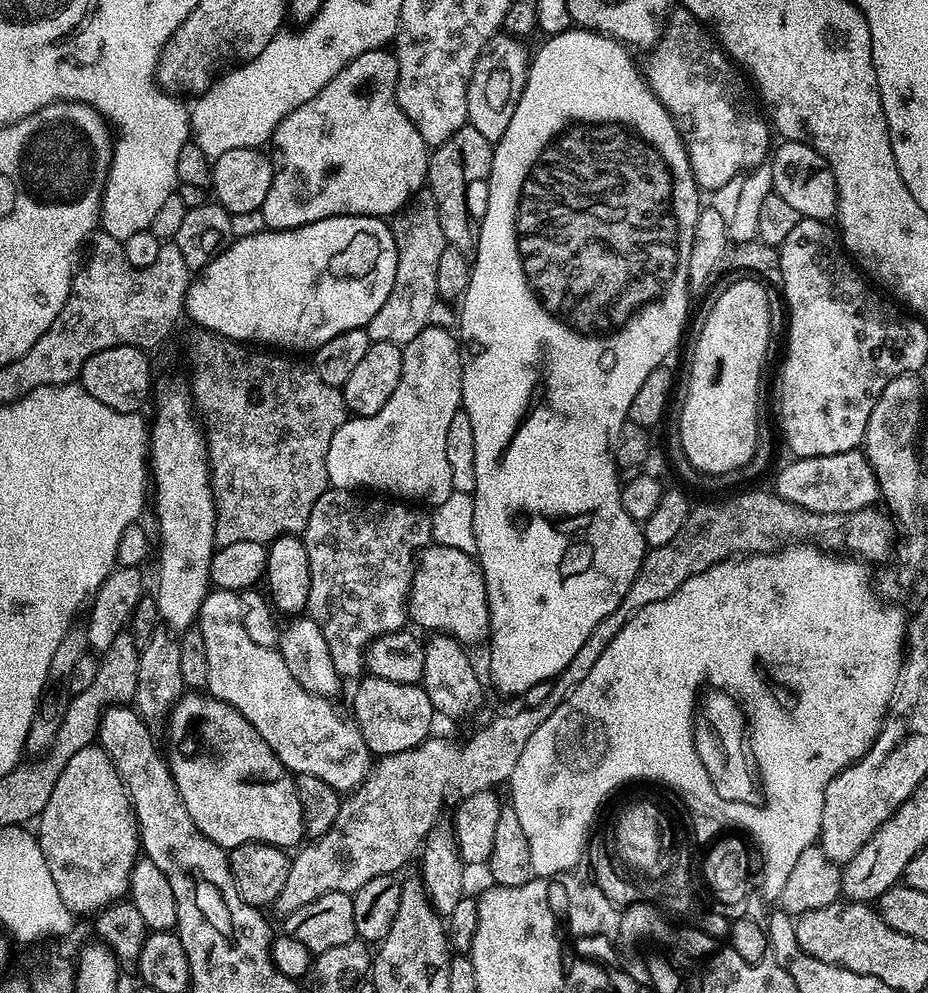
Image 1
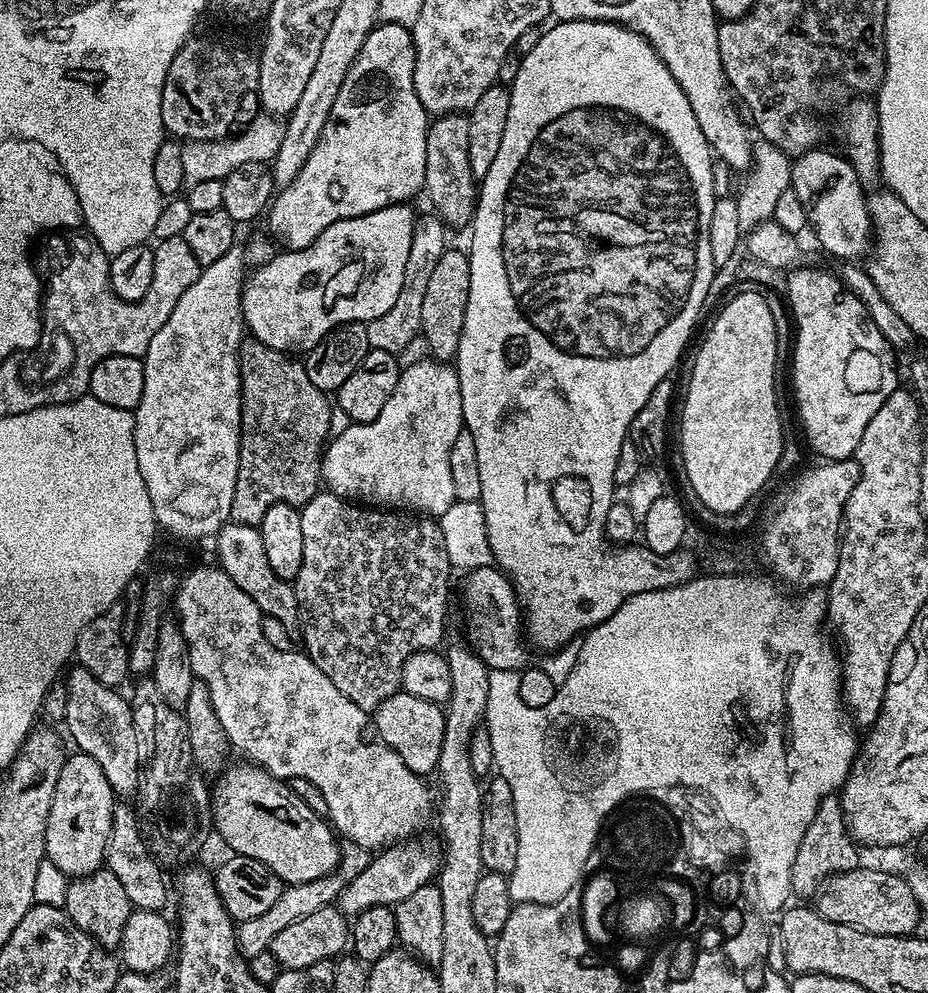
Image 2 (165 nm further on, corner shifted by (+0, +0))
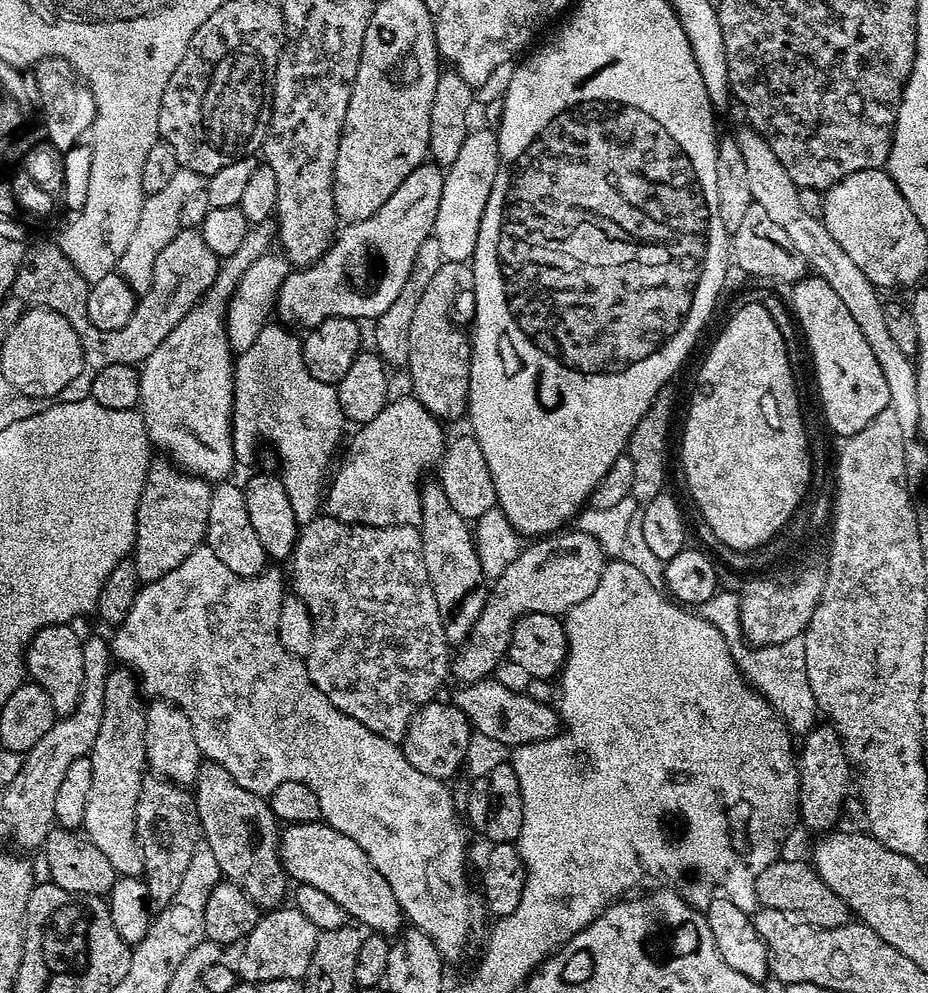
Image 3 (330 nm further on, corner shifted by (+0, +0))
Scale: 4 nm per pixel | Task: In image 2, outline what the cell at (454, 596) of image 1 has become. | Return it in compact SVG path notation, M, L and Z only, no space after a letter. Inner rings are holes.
M495 566L479 567L478 570L467 573L464 579L462 598L469 645L483 658L484 664L491 671L500 674L519 673L529 663L529 649L525 647L522 609L520 601L516 599L516 589L512 587L511 579Z

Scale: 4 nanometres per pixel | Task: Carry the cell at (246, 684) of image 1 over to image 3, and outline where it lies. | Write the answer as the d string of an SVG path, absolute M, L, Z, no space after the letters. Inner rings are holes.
M207 546L198 547L190 554L190 558L186 558L186 562L182 562L182 566L162 574L162 578L147 581L137 591L130 606L130 614L126 614L124 621L113 631L116 633L110 637L111 655L136 677L145 697L167 700L168 703L180 708L186 714L186 718L190 718L190 726L194 730L194 742L201 757L226 770L230 778L243 790L267 794L274 790L274 786L282 786L282 782L302 782L310 786L310 790L314 790L318 798L323 823L346 834L346 838L362 846L366 858L370 858L372 868L378 870L378 874L382 874L386 882L390 882L390 890L394 890L394 898L398 902L403 919L411 927L422 930L422 934L426 934L426 938L434 942L434 946L445 961L452 962L467 950L472 927L475 926L480 912L482 913L482 904L474 888L472 893L472 888L464 877L464 836L456 829L456 810L452 806L452 796L448 793L449 785L443 780L435 780L434 777L416 770L393 741L366 730L366 726L342 714L333 706L330 698L326 698L326 694L322 694L322 690L314 686L314 682L308 677L307 663L301 657L289 654L278 638L278 610L286 595L283 588L286 588L285 581L283 584L276 572L265 570L258 576L239 576L234 574L234 570L226 570L226 566L218 562L218 554L214 554L214 550L210 550Z

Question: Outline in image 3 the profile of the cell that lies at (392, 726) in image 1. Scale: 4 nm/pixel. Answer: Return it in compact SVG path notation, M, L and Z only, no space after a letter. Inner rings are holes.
M451 702L423 704L408 723L400 749L416 770L434 777L435 780L448 782L456 771L461 771L465 767L467 743L470 742L473 731L466 714L462 714L462 710L455 704Z

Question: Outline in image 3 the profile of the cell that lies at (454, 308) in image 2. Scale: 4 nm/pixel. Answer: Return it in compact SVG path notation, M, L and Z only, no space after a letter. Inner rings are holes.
M445 260L442 266L438 266L438 270L434 273L434 278L430 278L430 283L426 286L426 290L422 290L422 299L418 302L418 306L414 309L414 319L410 321L410 354L408 355L408 363L406 371L412 379L411 395L415 396L418 402L422 402L422 406L426 406L426 410L430 410L430 414L434 414L437 420L441 422L449 422L448 420L456 420L465 415L468 411L468 379L470 378L470 362L472 361L472 346L470 343L469 333L464 333L463 324L471 325L476 319L476 291L474 290L474 274L472 273L471 263L468 262L450 262Z

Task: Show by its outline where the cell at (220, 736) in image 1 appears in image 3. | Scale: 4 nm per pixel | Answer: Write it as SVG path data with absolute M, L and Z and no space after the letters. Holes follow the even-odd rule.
M323 822L289 824L279 833L279 854L284 871L293 881L324 891L338 902L345 917L352 919L353 916L357 920L353 921L369 933L392 938L401 931L402 913L394 898L394 890L390 890L390 882L372 868L362 846L346 838L346 834Z

